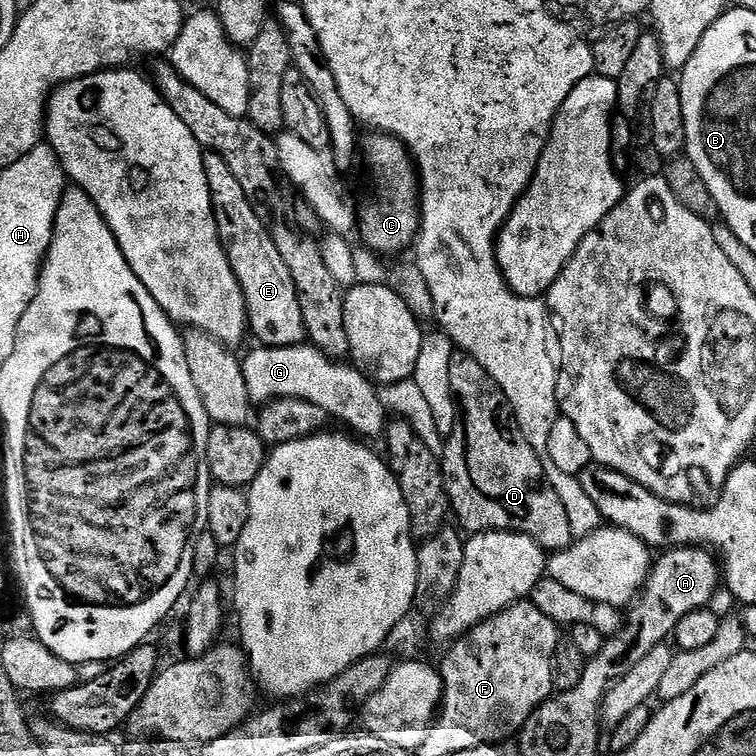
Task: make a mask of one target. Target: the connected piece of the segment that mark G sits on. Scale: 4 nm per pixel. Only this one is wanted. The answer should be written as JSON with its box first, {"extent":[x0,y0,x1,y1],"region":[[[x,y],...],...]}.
{"extent":[242,342,386,438],"region":[[[307,342],[289,348],[256,346],[248,357],[243,357],[242,367],[248,399],[253,405],[263,406],[278,398],[302,398],[322,406],[322,410],[326,410],[333,421],[341,420],[349,424],[357,437],[380,438],[386,431],[386,409],[380,401],[377,385],[351,363],[337,362],[323,356]]]}

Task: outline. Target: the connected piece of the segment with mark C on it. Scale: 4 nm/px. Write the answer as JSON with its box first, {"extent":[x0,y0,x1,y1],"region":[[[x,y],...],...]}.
{"extent":[358,130,420,254],"region":[[[375,130],[367,133],[369,136],[362,140],[362,160],[368,167],[368,176],[376,187],[376,201],[368,204],[358,212],[358,236],[364,239],[363,247],[375,254],[382,252],[404,252],[416,243],[420,232],[420,173],[416,170],[416,162],[412,159],[408,148],[402,141],[384,132]]]}

